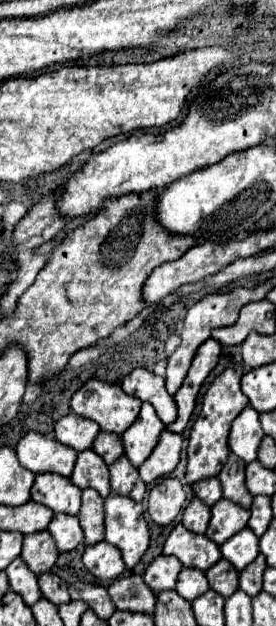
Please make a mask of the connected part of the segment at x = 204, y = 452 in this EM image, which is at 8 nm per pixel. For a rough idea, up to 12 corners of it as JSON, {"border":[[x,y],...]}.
{"border":[[242,365],[208,387],[188,441],[186,481],[216,477],[248,405]]}

